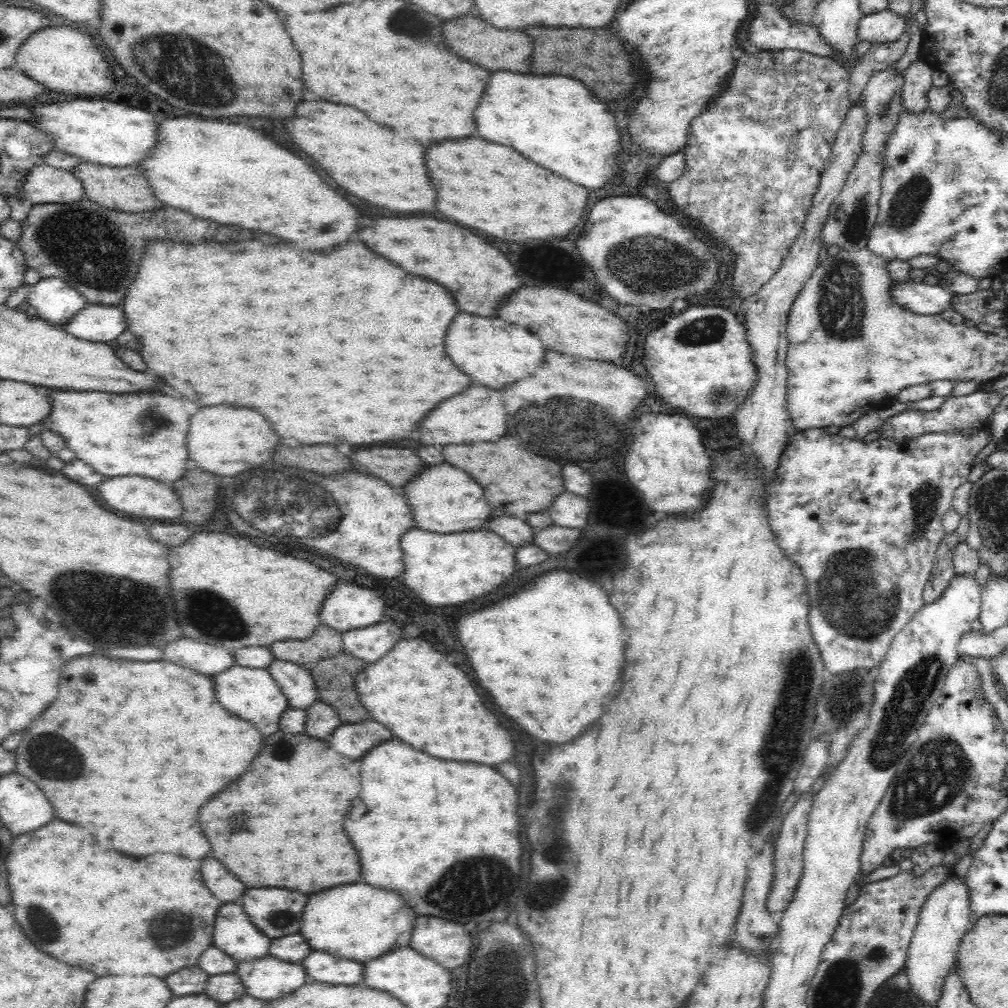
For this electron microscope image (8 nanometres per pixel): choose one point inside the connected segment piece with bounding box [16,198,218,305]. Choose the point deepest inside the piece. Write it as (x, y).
(96, 250)

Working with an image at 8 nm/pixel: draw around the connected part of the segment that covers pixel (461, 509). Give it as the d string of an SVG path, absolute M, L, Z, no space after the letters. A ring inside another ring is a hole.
M450 464L428 466L418 472L404 486L404 500L409 506L415 527L420 530L438 533L462 532L484 528L480 526L490 516L490 508L484 502L482 488L462 470Z

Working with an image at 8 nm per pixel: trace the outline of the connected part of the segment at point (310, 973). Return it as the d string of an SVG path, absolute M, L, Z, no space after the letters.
M310 951L300 962L308 978L324 984L352 986L362 978L363 963L352 959L330 956L324 952Z

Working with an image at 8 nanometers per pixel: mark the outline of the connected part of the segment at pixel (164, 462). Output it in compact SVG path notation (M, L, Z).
M48 390L50 412L44 417L42 428L57 434L68 450L74 453L76 459L88 465L94 472L105 478L114 476L130 476L151 478L171 485L178 480L188 460L186 450L186 430L188 430L188 414L184 402L164 394L162 390L148 390L148 392L128 392L116 394L99 390Z

